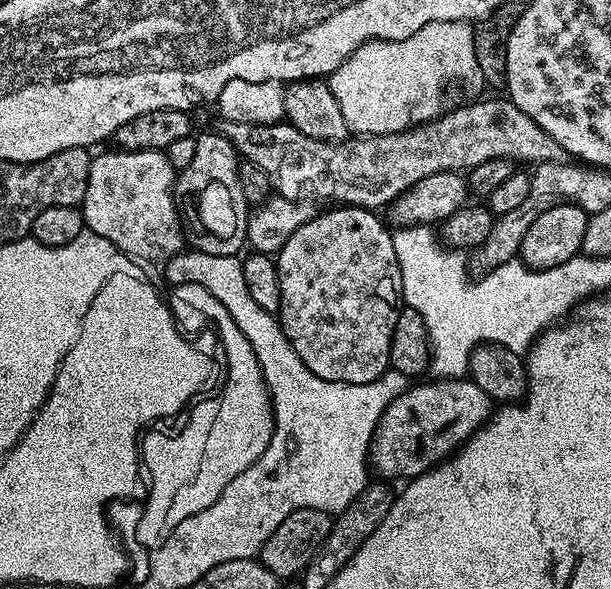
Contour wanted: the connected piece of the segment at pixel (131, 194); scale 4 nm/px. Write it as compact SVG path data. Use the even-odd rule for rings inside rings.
M110 151L96 155L91 161L87 194L81 205L84 225L100 241L108 240L113 247L143 260L180 251L181 224L175 221L171 198L176 169L162 151Z

